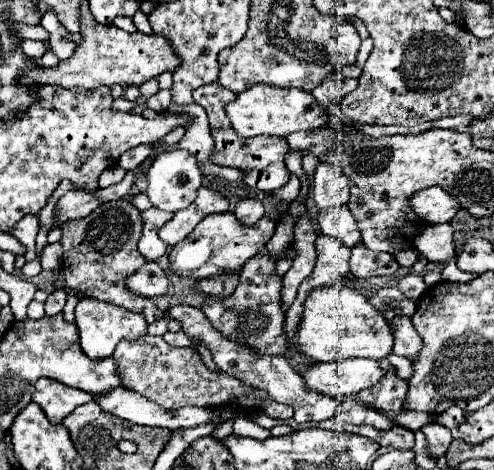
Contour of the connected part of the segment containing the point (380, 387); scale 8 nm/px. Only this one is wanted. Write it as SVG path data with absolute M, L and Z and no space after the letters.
M379 360L379 362L387 370L387 374L383 376L383 380L379 380L379 384L359 392L359 398L377 410L399 412L399 404L403 404L409 386L405 380L401 380L395 374L395 368L391 368L387 360Z

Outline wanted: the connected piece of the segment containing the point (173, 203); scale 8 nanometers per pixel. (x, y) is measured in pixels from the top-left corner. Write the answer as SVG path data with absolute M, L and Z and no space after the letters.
M173 150L159 154L153 164L147 170L147 196L155 208L167 210L167 212L179 212L187 208L201 186L201 170L197 166L197 158L191 156L187 150Z

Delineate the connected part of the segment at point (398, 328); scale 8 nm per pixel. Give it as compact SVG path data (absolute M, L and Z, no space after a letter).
M397 316L389 324L391 324L391 332L395 336L393 352L399 354L399 356L405 356L411 362L415 362L415 356L419 354L419 348L421 348L423 342L419 340L419 334L415 332L415 328L411 324L411 318Z

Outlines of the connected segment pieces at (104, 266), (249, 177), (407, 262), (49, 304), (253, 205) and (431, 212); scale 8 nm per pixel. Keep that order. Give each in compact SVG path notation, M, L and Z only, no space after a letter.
M127 196L115 202L101 204L81 220L65 222L61 238L65 250L61 272L69 290L83 292L101 302L109 302L139 312L145 316L147 324L153 324L155 320L163 318L163 312L159 312L159 308L153 304L151 298L135 296L125 286L125 278L131 272L137 272L147 262L137 250L137 242L141 238L141 226L143 226L141 212L129 202Z
M205 84L193 92L195 102L201 104L209 116L211 136L215 142L215 156L211 160L219 166L241 169L245 175L243 182L249 187L263 190L263 192L273 192L273 190L285 186L289 180L289 170L285 168L285 154L289 152L287 140L277 138L277 136L255 136L255 138L237 136L225 114L225 106L231 100L235 100L235 96L237 96L237 92L231 92L231 90L223 88L221 84Z
M405 248L403 252L395 252L395 260L405 266L405 268L411 268L413 262L419 258L419 252L415 248Z
M59 288L57 292L53 292L53 294L47 298L47 302L45 302L45 314L47 314L47 316L61 314L61 310L63 310L63 306L65 306L65 296L67 296L67 292L65 292L63 288Z
M245 198L237 204L235 208L235 216L243 222L243 224L255 224L259 218L263 218L265 214L265 208L259 200L253 200L253 198Z
M431 186L411 196L411 208L425 222L441 224L441 222L449 222L457 214L459 204L443 188Z

